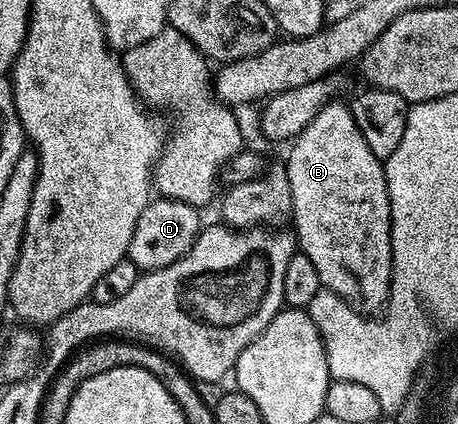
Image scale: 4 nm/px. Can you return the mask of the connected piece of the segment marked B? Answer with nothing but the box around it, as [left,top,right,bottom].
[284,103,392,314]

